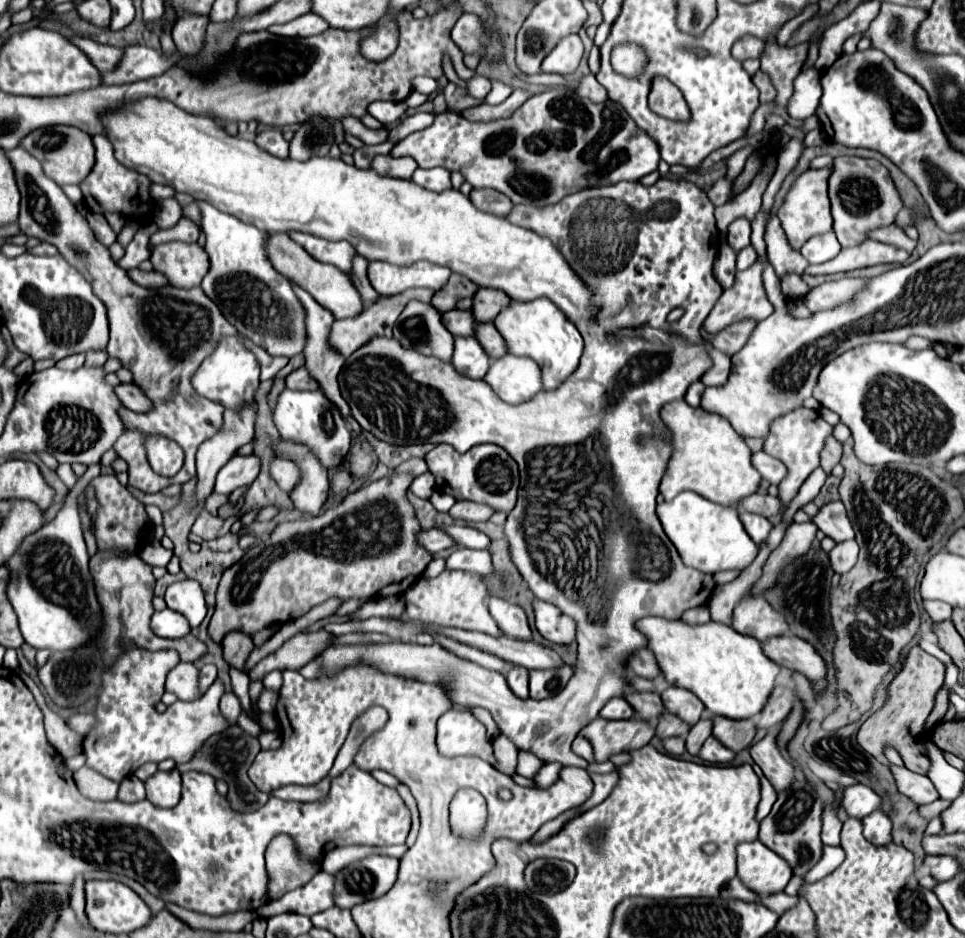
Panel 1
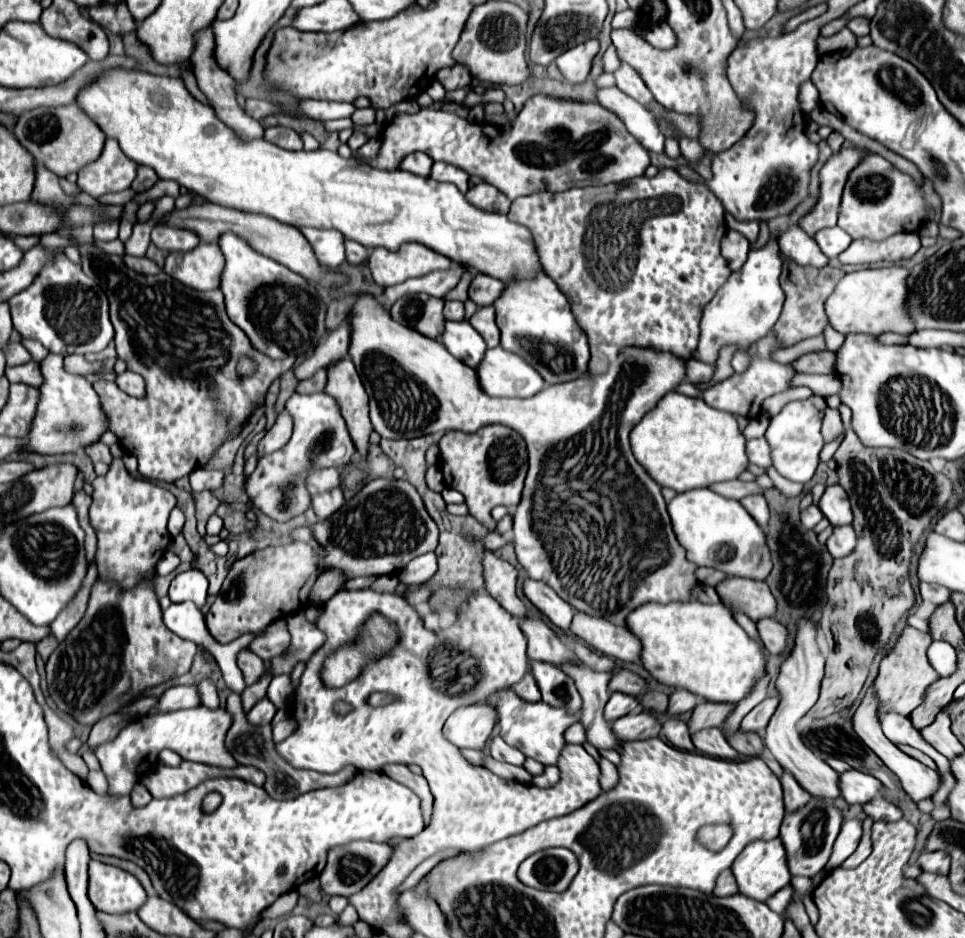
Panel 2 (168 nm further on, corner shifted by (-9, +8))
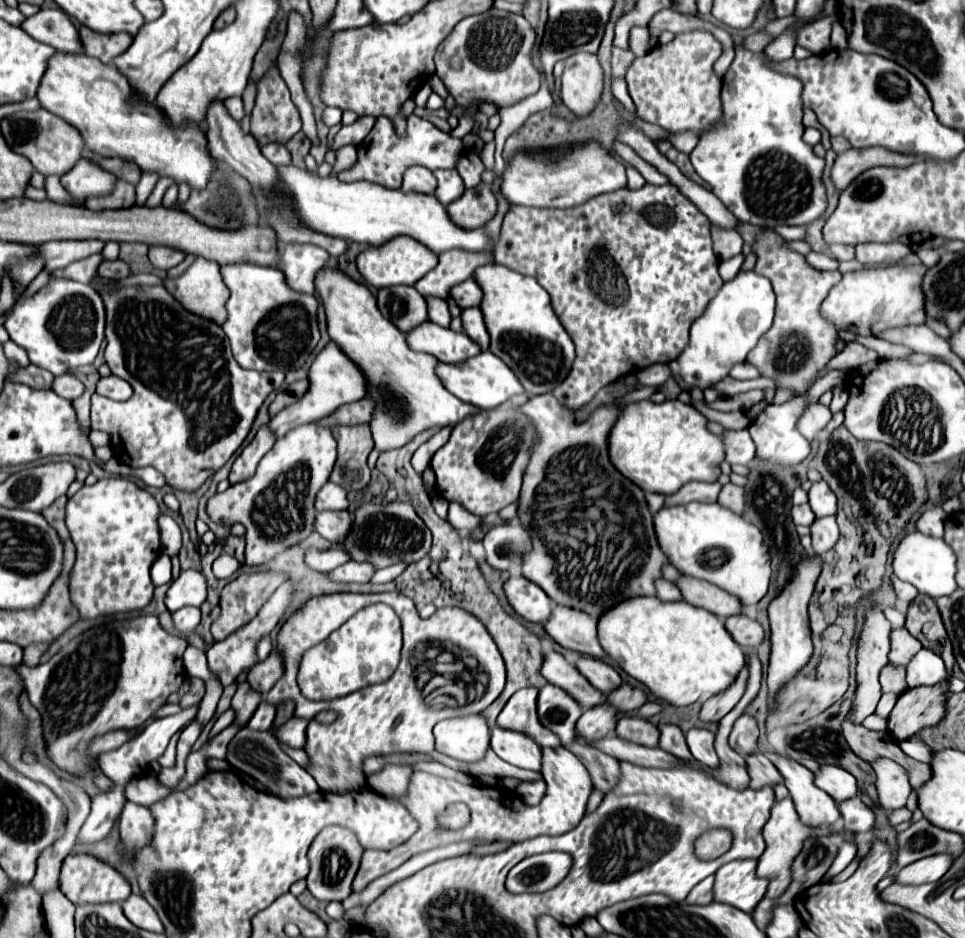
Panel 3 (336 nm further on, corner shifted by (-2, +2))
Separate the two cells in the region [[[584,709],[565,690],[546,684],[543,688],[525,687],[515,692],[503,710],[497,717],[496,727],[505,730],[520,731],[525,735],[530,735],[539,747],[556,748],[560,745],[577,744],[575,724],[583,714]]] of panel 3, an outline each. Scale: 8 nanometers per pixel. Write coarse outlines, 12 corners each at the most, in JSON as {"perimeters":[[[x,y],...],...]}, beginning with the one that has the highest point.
{"perimeters":[[[548,683],[536,705],[541,725],[561,745],[577,744],[575,724],[584,709]],[[537,687],[515,692],[496,727],[530,735],[541,749],[559,747],[542,726]]]}

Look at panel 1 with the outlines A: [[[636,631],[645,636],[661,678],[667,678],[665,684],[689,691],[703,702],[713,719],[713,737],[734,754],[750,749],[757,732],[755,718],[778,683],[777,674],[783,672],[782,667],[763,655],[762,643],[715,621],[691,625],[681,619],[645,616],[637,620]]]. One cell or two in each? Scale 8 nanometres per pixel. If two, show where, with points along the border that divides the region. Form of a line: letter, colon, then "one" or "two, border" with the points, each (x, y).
A: two, border (711, 715), (723, 715), (735, 719), (752, 716), (754, 718)

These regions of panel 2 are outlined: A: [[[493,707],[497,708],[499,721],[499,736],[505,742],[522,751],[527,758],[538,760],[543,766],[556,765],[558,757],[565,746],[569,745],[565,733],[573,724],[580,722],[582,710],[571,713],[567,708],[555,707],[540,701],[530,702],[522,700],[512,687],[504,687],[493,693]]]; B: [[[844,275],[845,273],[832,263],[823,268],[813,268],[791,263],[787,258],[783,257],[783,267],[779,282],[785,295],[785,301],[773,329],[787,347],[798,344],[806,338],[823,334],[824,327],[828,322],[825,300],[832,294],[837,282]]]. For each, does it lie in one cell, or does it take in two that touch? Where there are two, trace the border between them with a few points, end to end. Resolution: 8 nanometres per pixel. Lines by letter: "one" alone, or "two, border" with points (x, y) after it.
A: one
B: one

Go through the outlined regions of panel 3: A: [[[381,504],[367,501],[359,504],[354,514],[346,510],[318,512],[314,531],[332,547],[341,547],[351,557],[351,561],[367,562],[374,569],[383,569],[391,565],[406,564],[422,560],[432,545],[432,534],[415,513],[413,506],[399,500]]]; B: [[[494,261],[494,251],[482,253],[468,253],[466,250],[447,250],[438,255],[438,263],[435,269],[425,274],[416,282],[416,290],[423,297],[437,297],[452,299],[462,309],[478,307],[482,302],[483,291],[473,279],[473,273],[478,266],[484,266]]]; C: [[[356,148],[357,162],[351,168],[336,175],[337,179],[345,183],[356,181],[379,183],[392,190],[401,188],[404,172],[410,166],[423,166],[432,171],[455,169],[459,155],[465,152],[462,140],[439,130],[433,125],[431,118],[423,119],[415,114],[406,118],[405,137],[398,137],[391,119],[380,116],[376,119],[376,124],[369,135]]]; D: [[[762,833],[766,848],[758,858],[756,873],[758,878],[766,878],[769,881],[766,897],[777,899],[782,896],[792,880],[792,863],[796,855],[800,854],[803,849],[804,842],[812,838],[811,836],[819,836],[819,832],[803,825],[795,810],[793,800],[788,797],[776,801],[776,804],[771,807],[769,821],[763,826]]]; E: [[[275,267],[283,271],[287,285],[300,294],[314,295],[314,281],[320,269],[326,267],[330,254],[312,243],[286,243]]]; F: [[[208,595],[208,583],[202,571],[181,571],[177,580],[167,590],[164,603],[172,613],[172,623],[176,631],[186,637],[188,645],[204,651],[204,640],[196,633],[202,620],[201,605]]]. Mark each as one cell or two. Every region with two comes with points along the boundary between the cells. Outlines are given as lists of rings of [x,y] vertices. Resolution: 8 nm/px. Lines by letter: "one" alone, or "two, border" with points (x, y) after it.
A: two, border (352, 515), (351, 528), (340, 544), (341, 546)
B: two, border (472, 277), (453, 285), (449, 289), (449, 297)
C: one
D: one
E: one
F: two, border (199, 607), (184, 605), (172, 613)

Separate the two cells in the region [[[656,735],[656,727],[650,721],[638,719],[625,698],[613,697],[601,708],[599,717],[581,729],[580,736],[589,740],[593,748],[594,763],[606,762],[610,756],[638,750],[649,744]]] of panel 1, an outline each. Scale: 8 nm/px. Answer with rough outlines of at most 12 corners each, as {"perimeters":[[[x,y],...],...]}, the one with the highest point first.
{"perimeters":[[[613,697],[601,708],[605,720],[636,716],[625,698]],[[598,717],[580,732],[594,763],[638,750],[655,724]]]}

